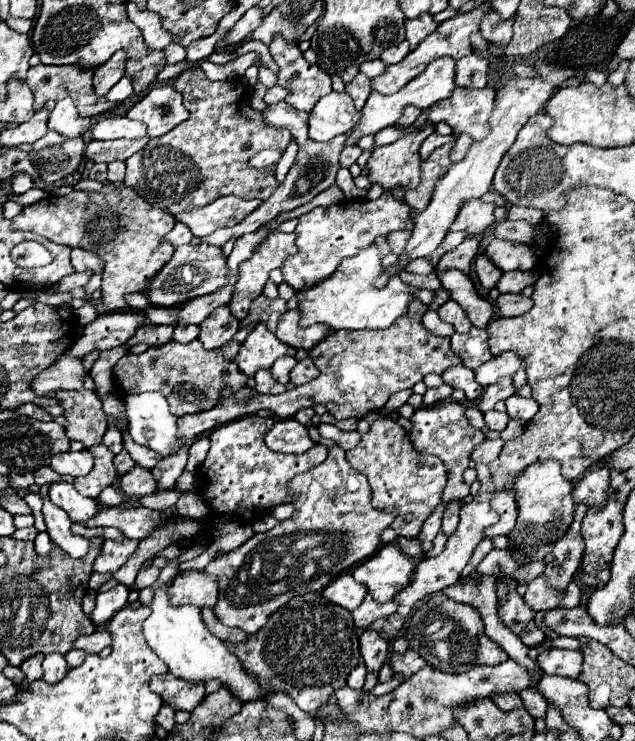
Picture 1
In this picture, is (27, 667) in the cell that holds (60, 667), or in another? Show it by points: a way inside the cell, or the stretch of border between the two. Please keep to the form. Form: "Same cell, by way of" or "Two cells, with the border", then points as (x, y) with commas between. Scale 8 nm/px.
Two cells, with the border (43, 679), (44, 671), (42, 668), (42, 664), (45, 655)

